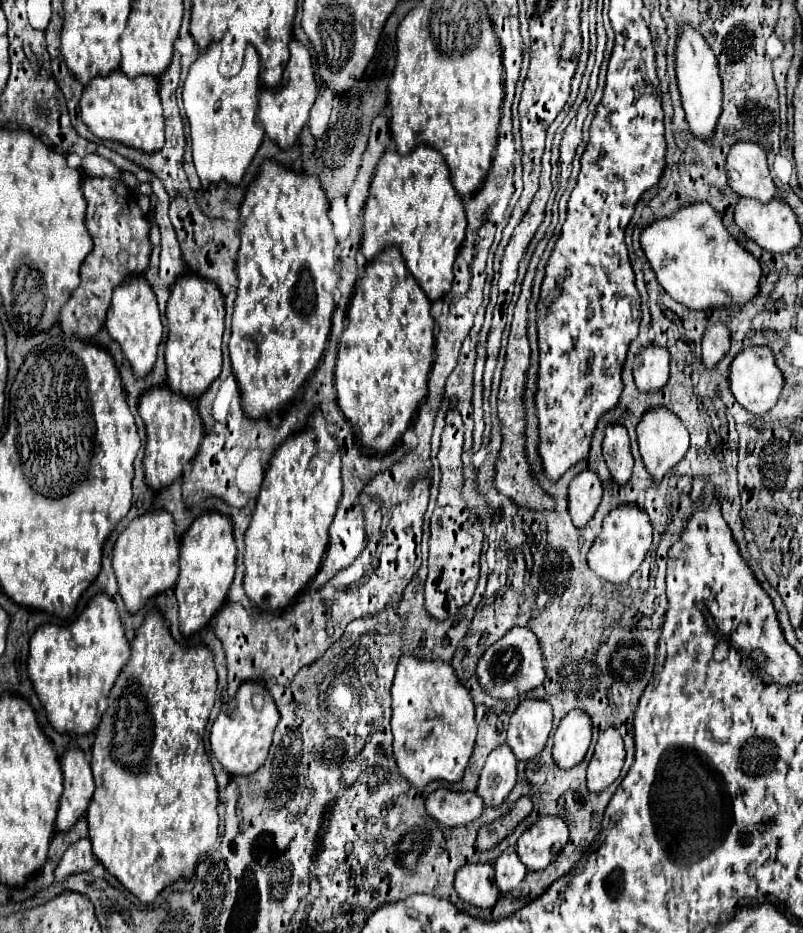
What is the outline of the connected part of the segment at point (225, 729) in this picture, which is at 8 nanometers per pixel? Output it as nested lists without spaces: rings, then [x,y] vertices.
[[[251,681],[243,683],[235,695],[233,711],[225,707],[211,727],[211,751],[229,775],[249,775],[265,763],[277,723],[279,711],[265,687]]]

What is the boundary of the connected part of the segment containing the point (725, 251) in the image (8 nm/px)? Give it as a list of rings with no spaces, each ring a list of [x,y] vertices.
[[[689,205],[667,219],[655,221],[641,235],[641,247],[659,285],[691,311],[715,307],[745,307],[759,295],[761,265],[723,227],[721,215],[709,205]]]

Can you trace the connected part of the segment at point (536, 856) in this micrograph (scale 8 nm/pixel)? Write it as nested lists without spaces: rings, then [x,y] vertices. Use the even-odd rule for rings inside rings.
[[[543,817],[517,841],[517,853],[527,871],[543,871],[567,845],[569,831],[559,817]]]

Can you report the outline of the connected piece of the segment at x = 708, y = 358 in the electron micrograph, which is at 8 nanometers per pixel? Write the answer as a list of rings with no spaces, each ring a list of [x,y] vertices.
[[[721,323],[711,325],[703,337],[703,369],[715,369],[729,351],[729,329]]]

